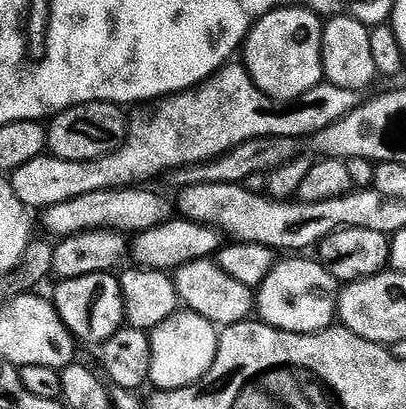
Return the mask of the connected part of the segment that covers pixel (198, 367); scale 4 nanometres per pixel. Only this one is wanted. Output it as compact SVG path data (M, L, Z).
M187 309L175 311L149 332L149 382L155 383L153 386L159 391L175 391L181 387L188 387L188 381L199 383L208 372L214 370L219 334L219 328L215 324L198 316L196 312Z

